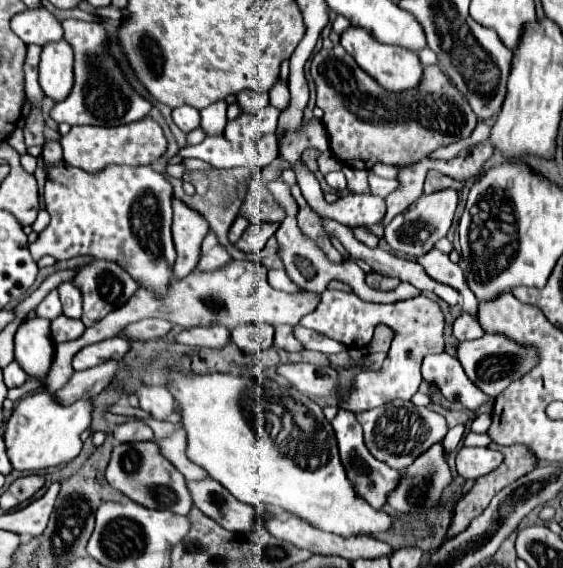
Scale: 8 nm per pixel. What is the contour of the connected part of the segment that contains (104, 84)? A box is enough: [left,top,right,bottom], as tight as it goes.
[51,20,153,126]

